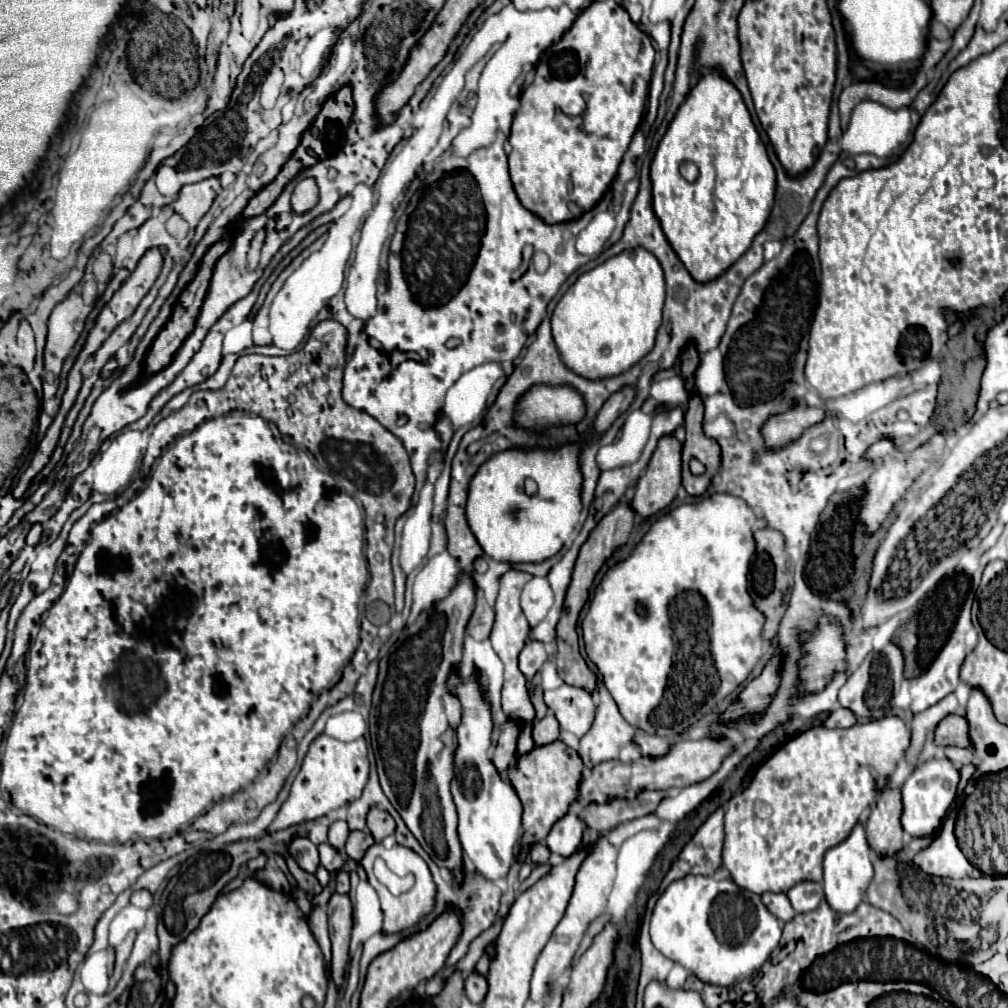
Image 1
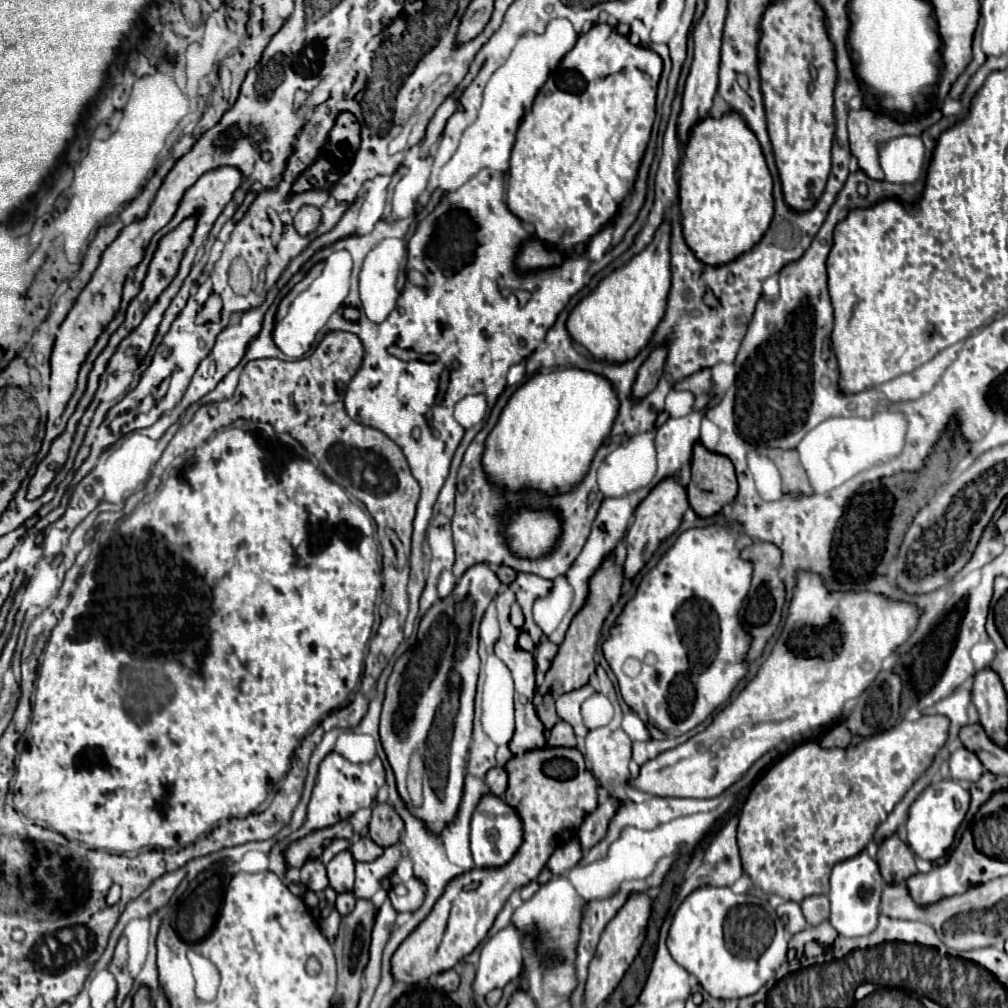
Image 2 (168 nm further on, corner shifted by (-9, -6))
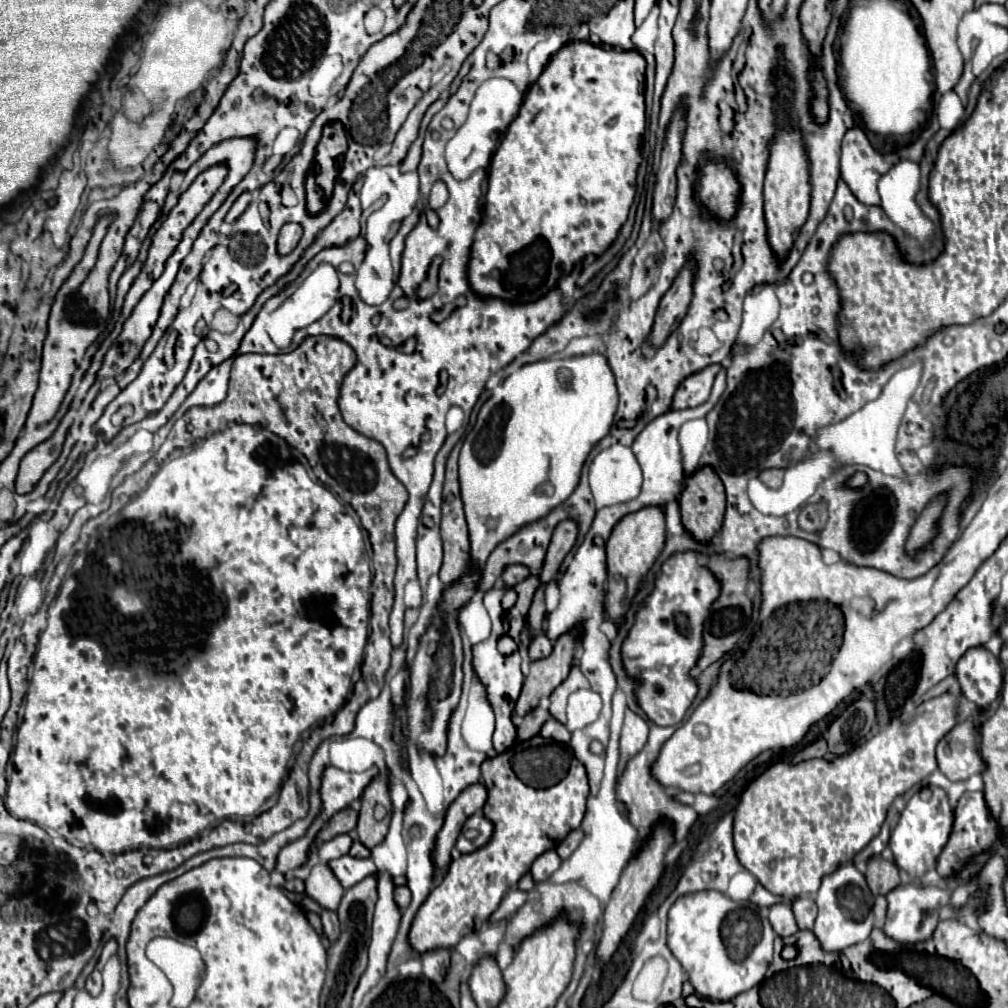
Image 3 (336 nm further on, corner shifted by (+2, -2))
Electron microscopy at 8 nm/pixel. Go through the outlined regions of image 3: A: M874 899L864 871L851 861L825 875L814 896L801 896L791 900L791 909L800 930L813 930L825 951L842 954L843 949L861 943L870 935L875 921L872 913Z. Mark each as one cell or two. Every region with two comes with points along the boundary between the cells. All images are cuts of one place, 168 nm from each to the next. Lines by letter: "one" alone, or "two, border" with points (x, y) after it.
A: two, border (814, 896), (817, 913), (812, 925), (813, 929)

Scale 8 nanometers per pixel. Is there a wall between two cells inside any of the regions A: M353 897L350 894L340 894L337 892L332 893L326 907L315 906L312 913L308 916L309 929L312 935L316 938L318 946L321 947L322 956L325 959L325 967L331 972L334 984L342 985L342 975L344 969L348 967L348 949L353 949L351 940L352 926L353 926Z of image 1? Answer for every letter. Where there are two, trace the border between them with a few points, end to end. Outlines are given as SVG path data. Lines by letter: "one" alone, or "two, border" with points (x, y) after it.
A: two, border (326, 907), (328, 936), (332, 964)

